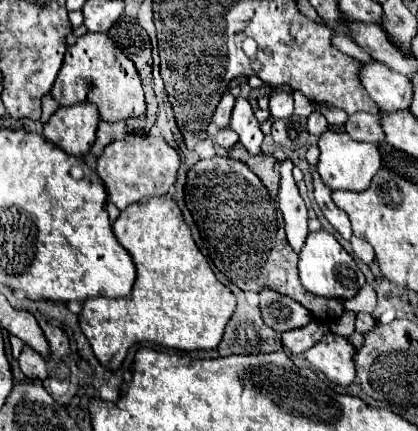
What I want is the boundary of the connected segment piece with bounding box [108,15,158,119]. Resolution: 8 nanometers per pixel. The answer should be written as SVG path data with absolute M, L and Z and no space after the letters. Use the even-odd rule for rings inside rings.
M122 15L120 21L116 21L116 25L108 31L108 35L114 37L118 47L134 61L134 65L142 77L146 103L148 103L144 117L156 119L158 101L156 101L154 81L152 81L152 43L150 43L148 31L138 23L138 17L134 17L134 21L126 23L126 15Z

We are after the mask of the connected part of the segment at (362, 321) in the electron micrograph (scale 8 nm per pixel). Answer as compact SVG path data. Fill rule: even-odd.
M364 313L356 315L356 331L368 333L370 329L374 329L374 325L376 325L376 319L372 315L364 315Z

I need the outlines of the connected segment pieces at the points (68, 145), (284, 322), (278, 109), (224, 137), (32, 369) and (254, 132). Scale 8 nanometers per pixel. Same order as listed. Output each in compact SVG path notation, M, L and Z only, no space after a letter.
M92 103L58 107L44 123L44 137L68 155L82 157L94 143L98 121L98 109Z
M272 289L260 291L260 311L264 323L278 333L306 327L312 321L312 315L306 307Z
M274 93L270 97L270 113L274 119L288 119L294 113L294 99L288 93Z
M226 127L226 129L220 129L220 131L216 133L214 141L216 141L216 145L220 145L220 147L232 149L232 145L238 141L238 135L236 135L230 127Z
M24 347L20 353L20 369L26 377L34 377L34 379L46 379L46 363L44 357L40 353L36 353L32 347Z
M238 97L236 105L232 109L232 121L230 127L240 135L240 143L248 149L250 155L260 153L260 145L264 139L264 133L260 131L260 123L254 117L254 111L248 103L248 99Z

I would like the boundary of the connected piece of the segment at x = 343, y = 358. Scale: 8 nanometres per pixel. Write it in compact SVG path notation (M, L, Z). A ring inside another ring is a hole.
M328 333L316 343L308 353L306 359L318 367L334 385L348 387L356 379L356 363L354 363L356 349L354 345L336 333Z

